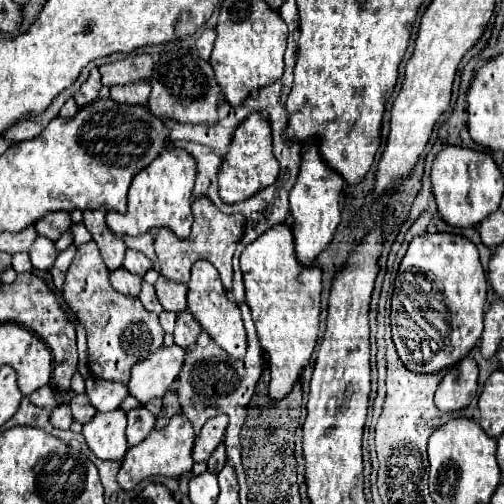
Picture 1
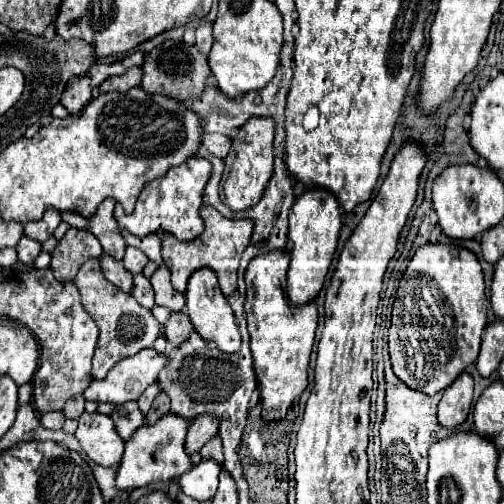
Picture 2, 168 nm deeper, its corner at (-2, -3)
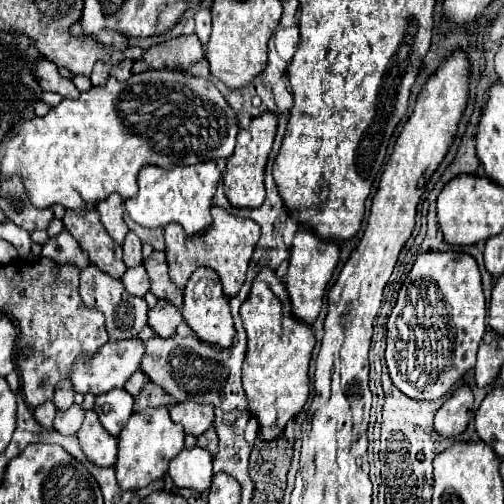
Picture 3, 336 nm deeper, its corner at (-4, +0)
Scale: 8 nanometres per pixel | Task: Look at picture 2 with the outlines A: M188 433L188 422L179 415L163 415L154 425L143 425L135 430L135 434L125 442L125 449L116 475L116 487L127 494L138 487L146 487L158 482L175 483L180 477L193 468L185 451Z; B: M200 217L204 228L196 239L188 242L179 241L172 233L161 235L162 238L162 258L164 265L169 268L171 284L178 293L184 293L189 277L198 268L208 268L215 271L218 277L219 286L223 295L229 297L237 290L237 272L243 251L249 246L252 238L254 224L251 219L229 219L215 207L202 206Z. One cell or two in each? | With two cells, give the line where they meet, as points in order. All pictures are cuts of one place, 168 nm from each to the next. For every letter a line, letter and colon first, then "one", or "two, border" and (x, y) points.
A: one
B: one

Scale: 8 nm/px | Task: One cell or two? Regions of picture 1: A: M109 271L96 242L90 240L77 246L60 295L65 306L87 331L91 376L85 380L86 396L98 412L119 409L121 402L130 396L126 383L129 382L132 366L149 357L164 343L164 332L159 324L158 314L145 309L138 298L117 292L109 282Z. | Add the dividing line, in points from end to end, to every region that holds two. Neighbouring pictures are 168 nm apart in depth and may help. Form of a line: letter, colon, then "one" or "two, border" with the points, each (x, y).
A: two, border (91, 375), (108, 380), (125, 384)

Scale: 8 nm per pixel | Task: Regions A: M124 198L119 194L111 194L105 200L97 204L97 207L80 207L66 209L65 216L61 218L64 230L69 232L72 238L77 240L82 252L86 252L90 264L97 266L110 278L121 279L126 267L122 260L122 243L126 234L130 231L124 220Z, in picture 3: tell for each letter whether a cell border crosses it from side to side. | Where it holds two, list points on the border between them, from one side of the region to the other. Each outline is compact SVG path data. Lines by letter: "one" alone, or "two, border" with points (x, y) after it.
A: two, border (96, 207), (102, 226), (121, 245)

